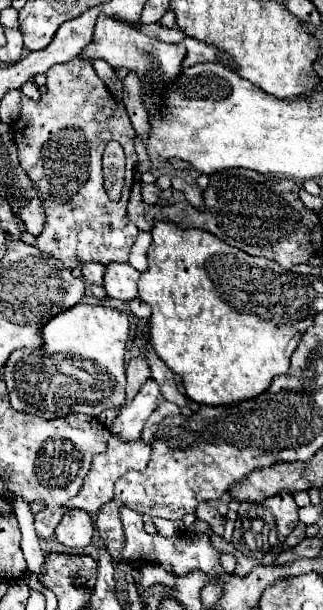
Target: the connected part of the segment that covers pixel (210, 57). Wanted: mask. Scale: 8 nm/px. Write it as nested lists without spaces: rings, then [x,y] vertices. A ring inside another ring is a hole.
[[[185,38],[183,40],[185,48],[187,48],[187,56],[183,60],[183,66],[195,66],[199,62],[219,62],[221,64],[221,58],[225,56],[223,52],[219,52],[215,46],[211,44],[203,44],[195,38]]]

